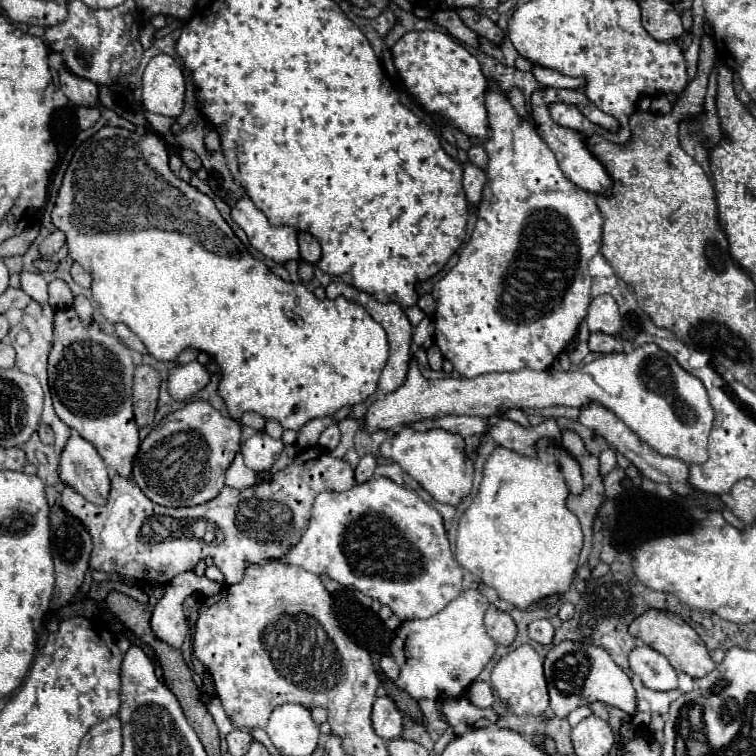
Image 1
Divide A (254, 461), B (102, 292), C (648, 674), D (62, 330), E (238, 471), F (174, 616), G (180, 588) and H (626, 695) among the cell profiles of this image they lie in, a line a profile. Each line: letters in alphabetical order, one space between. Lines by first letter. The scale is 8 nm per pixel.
A
B
C
D
E
F G
H

